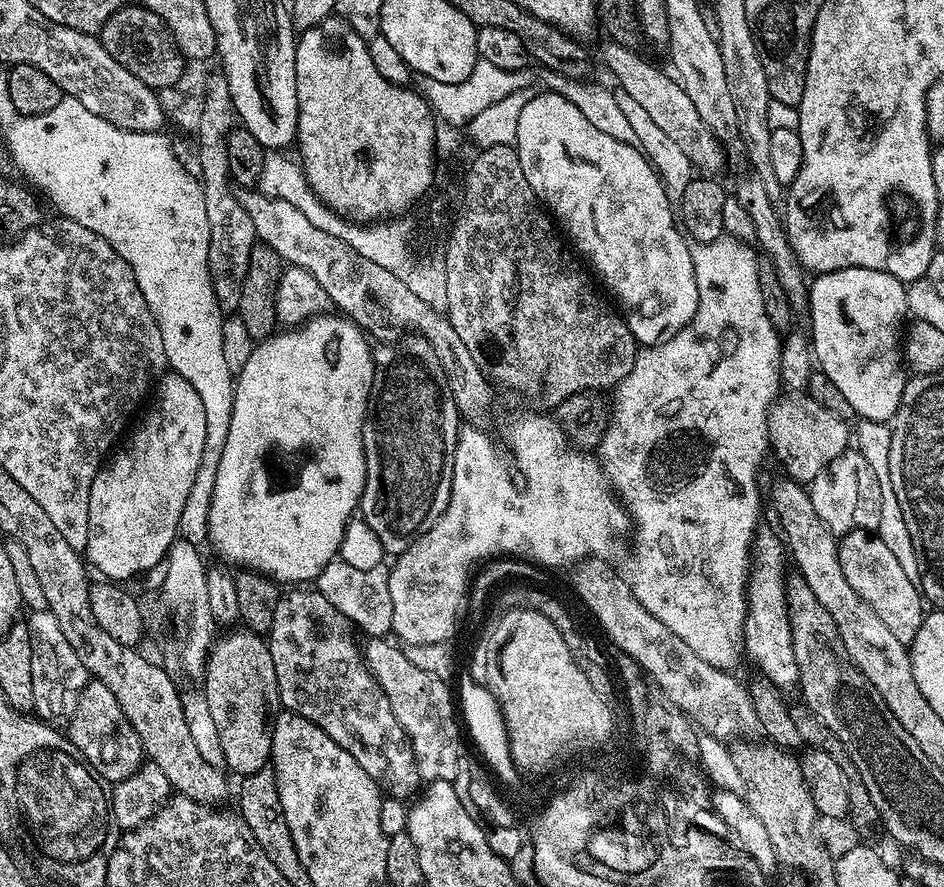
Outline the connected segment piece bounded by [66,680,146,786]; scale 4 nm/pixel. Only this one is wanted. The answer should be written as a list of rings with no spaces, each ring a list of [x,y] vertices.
[[[97,680],[85,684],[78,693],[78,699],[76,717],[66,727],[68,740],[80,751],[93,772],[109,785],[114,786],[130,778],[130,774],[137,772],[141,764],[145,763],[146,757],[142,742],[122,714],[118,700]]]

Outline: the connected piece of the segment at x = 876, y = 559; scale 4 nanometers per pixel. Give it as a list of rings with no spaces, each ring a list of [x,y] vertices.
[[[854,530],[839,537],[836,550],[838,562],[842,562],[842,574],[846,574],[846,582],[854,586],[854,594],[858,594],[858,598],[865,600],[870,610],[882,618],[883,624],[893,632],[894,638],[898,638],[898,642],[912,645],[914,634],[918,634],[918,626],[922,626],[924,621],[926,608],[918,585],[906,578],[902,565],[886,547],[886,542],[882,542],[875,531]]]

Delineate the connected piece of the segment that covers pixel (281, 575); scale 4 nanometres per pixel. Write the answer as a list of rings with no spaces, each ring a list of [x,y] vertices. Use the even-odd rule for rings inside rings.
[[[332,315],[313,316],[311,320],[305,320],[299,326],[289,327],[284,333],[281,331],[279,334],[273,334],[253,347],[250,358],[246,358],[246,366],[242,366],[242,370],[234,376],[230,434],[226,434],[226,446],[222,446],[222,462],[218,462],[218,478],[214,478],[207,543],[212,544],[213,550],[225,560],[221,560],[225,565],[238,564],[236,566],[241,569],[259,572],[284,586],[300,586],[303,585],[300,584],[303,580],[315,581],[316,576],[322,574],[324,567],[337,559],[344,530],[357,511],[366,478],[364,414],[368,410],[368,398],[372,395],[372,383],[378,371],[378,364],[374,356],[372,360],[373,345],[360,325],[352,323],[343,315]]]

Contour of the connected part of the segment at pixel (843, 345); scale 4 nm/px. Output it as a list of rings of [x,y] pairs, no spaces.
[[[843,268],[842,270],[834,270],[833,272],[819,273],[808,284],[808,308],[806,311],[807,318],[812,319],[812,334],[810,332],[810,347],[815,363],[818,365],[819,371],[826,374],[826,378],[830,378],[830,382],[834,382],[834,386],[838,386],[838,391],[850,401],[850,406],[854,406],[857,417],[861,420],[883,420],[891,421],[895,416],[898,406],[902,402],[902,390],[906,383],[906,372],[902,367],[902,324],[900,328],[900,319],[906,316],[908,312],[908,294],[906,291],[905,281],[894,278],[890,274],[886,274],[882,270],[866,270],[865,268]]]

